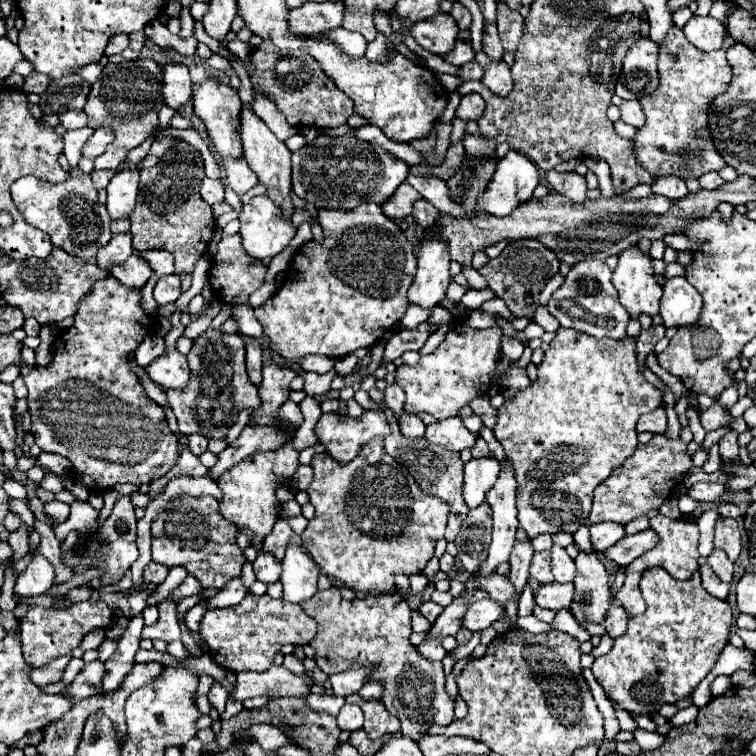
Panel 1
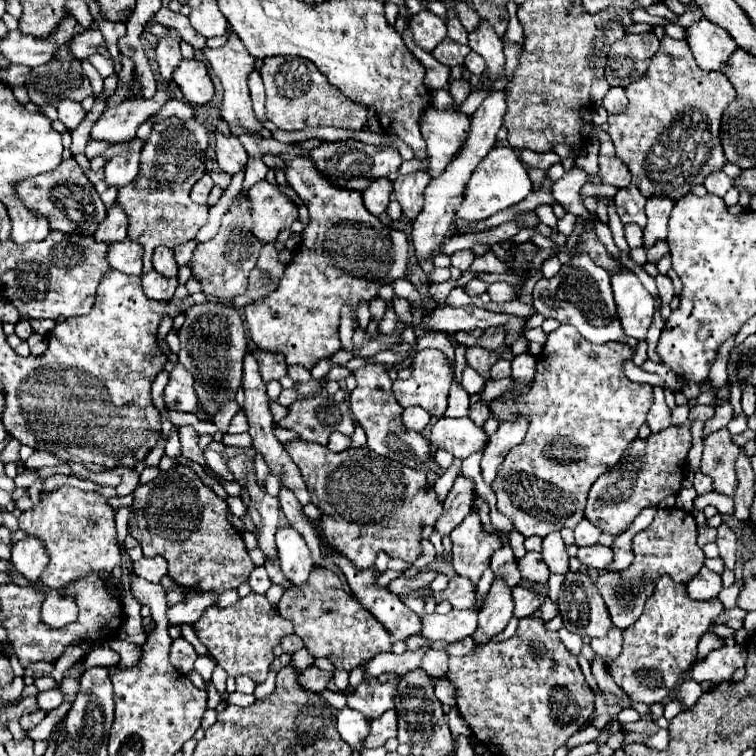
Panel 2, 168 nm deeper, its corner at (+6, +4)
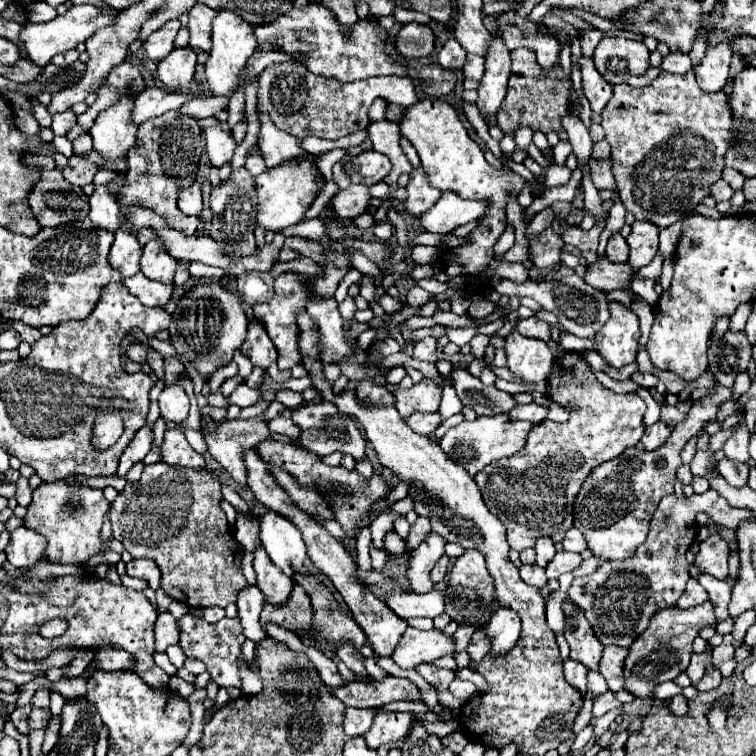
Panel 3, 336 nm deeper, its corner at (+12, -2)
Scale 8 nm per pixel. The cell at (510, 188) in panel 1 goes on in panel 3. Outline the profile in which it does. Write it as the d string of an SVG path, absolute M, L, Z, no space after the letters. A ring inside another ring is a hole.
M452 191L442 193L438 203L420 215L420 225L432 233L452 233L452 229L476 221L484 215L488 201L462 199Z

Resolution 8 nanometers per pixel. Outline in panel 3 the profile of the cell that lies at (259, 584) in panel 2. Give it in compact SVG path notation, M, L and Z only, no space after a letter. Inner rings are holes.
M248 585L238 593L238 615L244 625L244 633L255 643L266 637L263 627L260 627L260 614L265 603L264 594L256 585Z

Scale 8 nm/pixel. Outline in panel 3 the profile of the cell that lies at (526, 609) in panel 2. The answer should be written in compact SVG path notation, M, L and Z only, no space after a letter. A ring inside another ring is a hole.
M498 607L496 613L492 613L488 633L492 633L492 651L490 653L506 653L512 649L512 643L518 641L520 635L520 617L512 613L508 607Z

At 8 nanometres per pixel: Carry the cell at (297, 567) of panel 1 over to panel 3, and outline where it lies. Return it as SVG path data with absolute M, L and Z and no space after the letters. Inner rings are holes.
M268 511L260 519L260 543L264 545L272 563L288 577L294 577L308 559L300 531L278 513Z

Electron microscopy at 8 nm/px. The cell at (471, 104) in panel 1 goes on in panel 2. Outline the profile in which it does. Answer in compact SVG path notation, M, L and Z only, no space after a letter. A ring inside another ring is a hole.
M450 79L448 81L448 91L450 91L450 95L452 95L452 99L454 99L454 103L464 103L464 99L468 97L468 93L470 93L470 83L466 81L466 79Z

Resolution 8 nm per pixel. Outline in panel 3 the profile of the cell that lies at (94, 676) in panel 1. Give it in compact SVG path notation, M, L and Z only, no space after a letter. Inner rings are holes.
M24 705L24 707L18 707L16 711L12 711L12 715L10 715L14 727L24 735L28 733L28 715L32 713L32 709L34 709L32 705Z

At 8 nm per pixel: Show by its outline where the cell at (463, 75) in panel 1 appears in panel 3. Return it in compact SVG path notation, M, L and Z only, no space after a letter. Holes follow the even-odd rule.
M468 53L468 55L466 55L466 63L464 63L464 69L462 69L462 71L464 71L464 77L480 81L480 79L482 79L482 75L484 75L484 57Z

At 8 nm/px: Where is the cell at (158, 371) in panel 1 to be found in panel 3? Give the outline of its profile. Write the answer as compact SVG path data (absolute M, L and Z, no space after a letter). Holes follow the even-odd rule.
M180 383L166 385L158 397L160 405L160 415L166 421L180 423L188 417L188 395Z

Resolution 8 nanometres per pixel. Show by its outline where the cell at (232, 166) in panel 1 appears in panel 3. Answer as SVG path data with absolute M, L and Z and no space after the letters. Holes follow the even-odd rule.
M206 127L204 137L206 137L206 151L214 167L222 167L228 161L232 161L236 149L236 141L232 139L232 135L228 135L222 127Z

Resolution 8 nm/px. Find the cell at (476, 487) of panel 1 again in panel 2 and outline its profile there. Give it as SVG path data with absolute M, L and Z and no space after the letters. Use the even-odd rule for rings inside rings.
M458 475L444 501L444 513L434 523L434 531L438 531L442 537L450 535L450 531L454 531L454 527L458 527L462 519L472 511L472 499L474 481L466 475Z

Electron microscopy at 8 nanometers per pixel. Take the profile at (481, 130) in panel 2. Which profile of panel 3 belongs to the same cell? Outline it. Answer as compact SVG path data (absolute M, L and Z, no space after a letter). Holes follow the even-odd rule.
M500 39L492 41L492 49L488 49L486 59L486 73L478 87L478 101L476 107L484 119L498 113L504 97L506 97L506 83L510 77L510 51Z

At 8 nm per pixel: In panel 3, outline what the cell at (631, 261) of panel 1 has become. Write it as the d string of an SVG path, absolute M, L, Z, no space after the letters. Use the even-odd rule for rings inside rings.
M610 303L610 319L602 327L600 337L594 337L598 353L616 369L634 363L640 339L640 319L624 303Z

